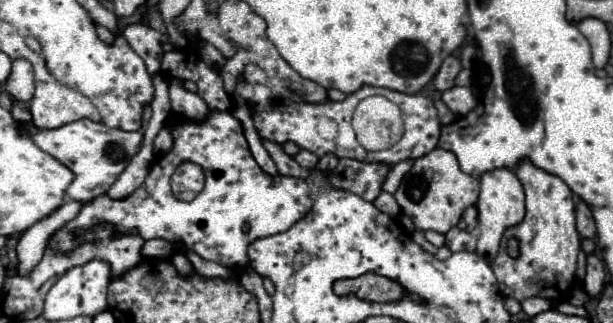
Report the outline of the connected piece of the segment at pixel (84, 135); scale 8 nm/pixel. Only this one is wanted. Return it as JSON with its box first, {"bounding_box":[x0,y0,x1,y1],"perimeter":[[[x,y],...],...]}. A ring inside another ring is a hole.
{"bounding_box":[20,104,150,202],"perimeter":[[[146,104],[144,114],[142,114],[142,128],[136,132],[124,132],[118,128],[110,128],[104,122],[92,122],[88,118],[68,122],[52,130],[38,128],[32,122],[20,122],[20,132],[32,138],[36,146],[40,146],[44,152],[48,152],[50,156],[54,156],[66,168],[74,172],[74,180],[66,188],[66,196],[78,202],[90,202],[108,192],[108,188],[114,184],[114,180],[122,174],[122,170],[132,160],[132,156],[140,150],[140,142],[148,126],[148,120],[150,120],[150,106]]]}

